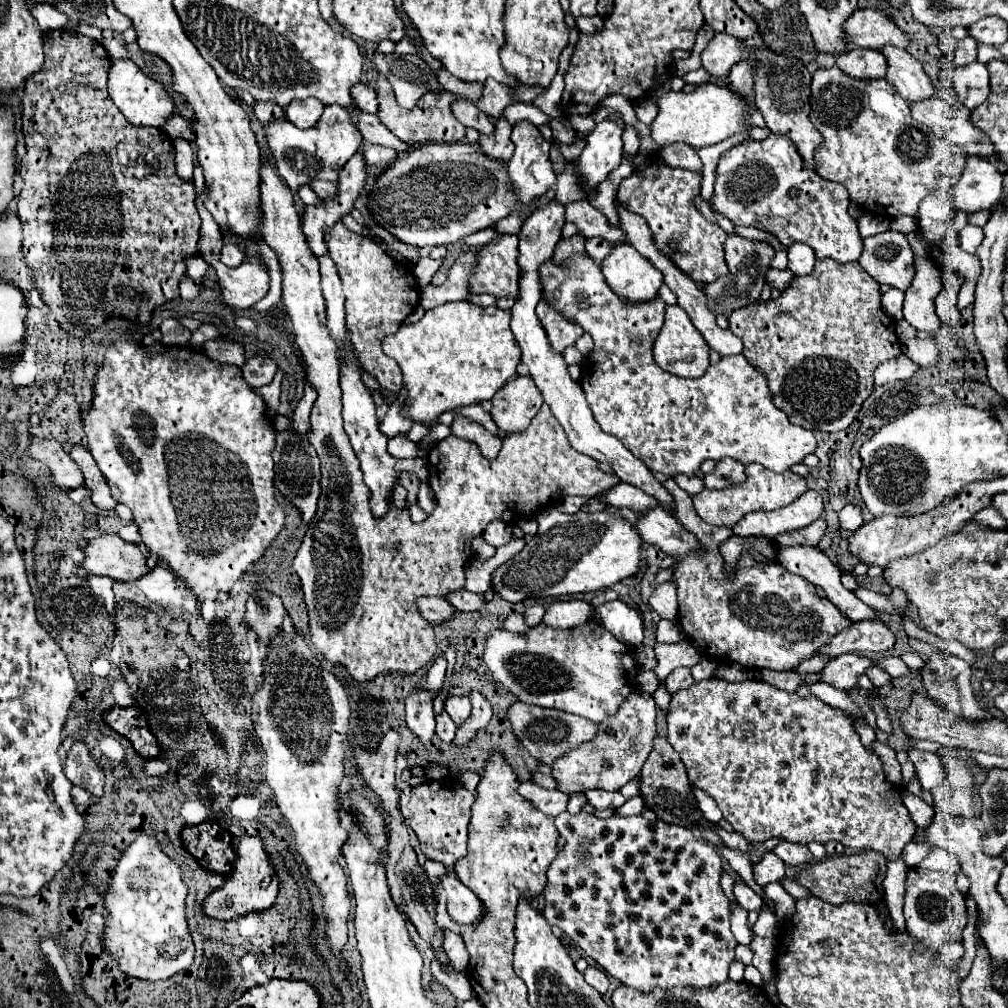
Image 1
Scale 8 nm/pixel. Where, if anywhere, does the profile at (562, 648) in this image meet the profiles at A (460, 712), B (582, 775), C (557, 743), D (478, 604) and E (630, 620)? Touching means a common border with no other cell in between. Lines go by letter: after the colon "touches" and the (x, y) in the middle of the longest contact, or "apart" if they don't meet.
A: apart
B: touches (618, 708)
C: touches (557, 710)
D: apart
E: touches (613, 634)

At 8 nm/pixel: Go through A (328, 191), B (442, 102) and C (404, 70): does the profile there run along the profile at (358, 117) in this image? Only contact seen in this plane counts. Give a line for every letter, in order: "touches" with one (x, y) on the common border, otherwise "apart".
A: apart
B: touches (391, 131)
C: apart

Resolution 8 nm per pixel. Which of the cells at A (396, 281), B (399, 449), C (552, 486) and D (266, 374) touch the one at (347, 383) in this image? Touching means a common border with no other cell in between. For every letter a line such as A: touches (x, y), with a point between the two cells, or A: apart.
A: touches (354, 352)
B: touches (397, 457)
C: touches (355, 453)
D: apart

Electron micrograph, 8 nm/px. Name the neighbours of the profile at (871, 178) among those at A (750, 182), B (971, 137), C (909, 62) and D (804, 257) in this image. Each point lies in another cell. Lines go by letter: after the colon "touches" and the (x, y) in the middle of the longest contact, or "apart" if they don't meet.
A: touches (834, 182)
B: touches (935, 132)
C: touches (895, 90)
D: apart

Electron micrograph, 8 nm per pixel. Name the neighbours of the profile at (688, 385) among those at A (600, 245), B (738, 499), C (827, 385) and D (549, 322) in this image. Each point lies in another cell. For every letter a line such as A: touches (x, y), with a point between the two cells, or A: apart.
A: touches (592, 257)
B: touches (767, 467)
C: touches (770, 396)
D: touches (563, 317)

